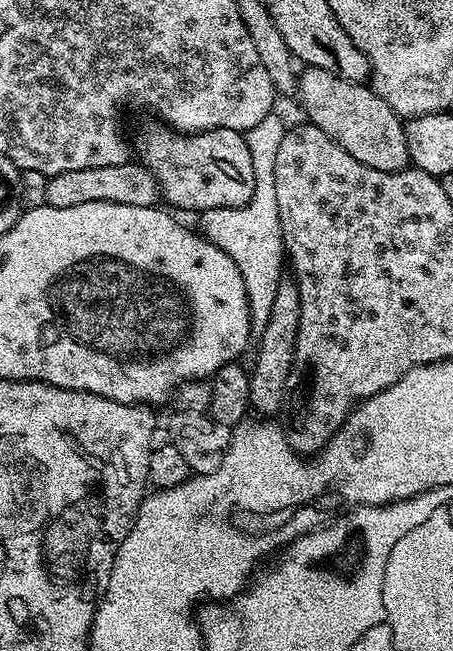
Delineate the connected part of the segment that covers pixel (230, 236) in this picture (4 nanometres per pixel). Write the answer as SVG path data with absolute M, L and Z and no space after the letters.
M273 114L262 118L262 122L258 122L258 126L254 126L246 134L250 146L250 162L254 162L256 179L250 202L240 208L211 208L199 217L199 227L204 239L234 258L246 286L248 309L253 325L256 326L264 325L266 318L270 318L274 293L278 290L280 277L286 272L284 239L278 218L278 193L274 191L274 161L278 159L278 146L286 131L286 124L278 116Z

